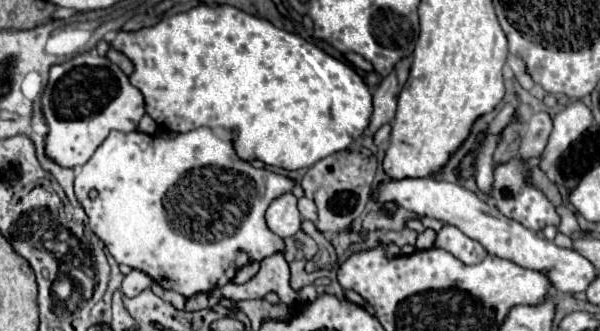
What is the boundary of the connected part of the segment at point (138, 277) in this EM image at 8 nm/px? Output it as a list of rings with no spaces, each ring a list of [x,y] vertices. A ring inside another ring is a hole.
[[[131,270],[131,272],[125,276],[125,280],[123,280],[121,292],[123,292],[127,298],[133,298],[133,296],[137,296],[143,288],[149,288],[151,282],[153,282],[153,280],[151,280],[145,272],[141,272],[141,270]]]

